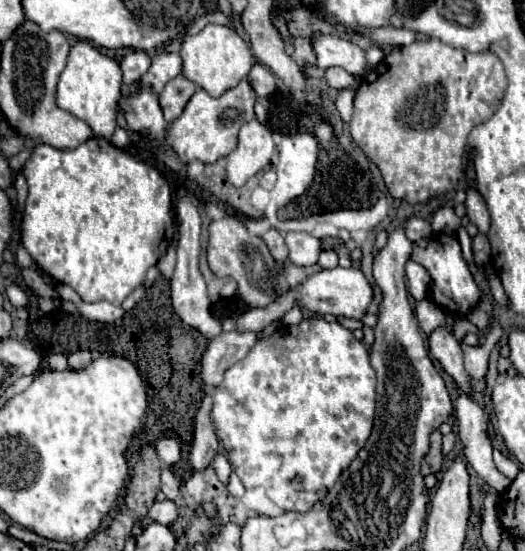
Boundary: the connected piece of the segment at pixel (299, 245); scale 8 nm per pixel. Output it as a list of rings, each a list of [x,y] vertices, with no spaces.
[[[288,232],[286,234],[286,246],[290,250],[290,260],[296,266],[312,266],[318,262],[318,256],[322,252],[320,240],[306,234],[306,232]]]

